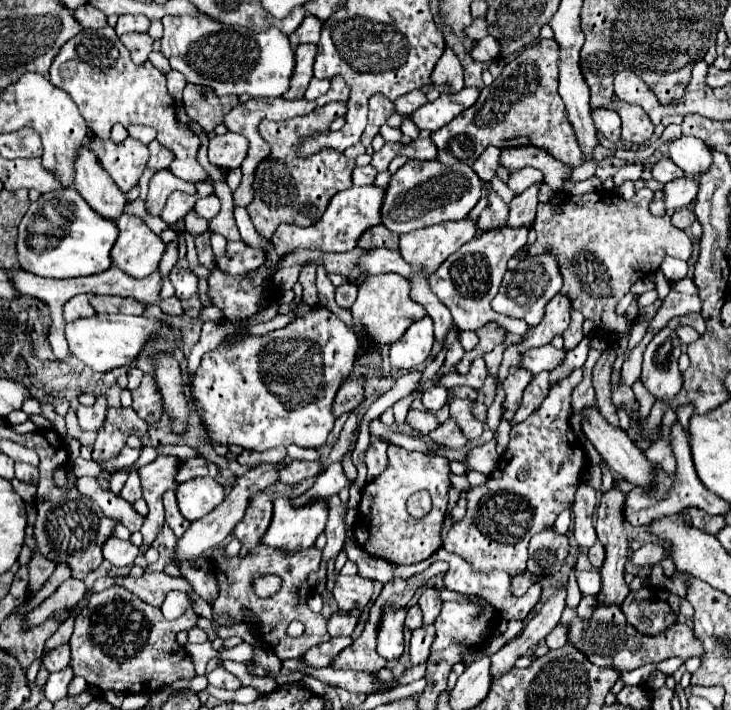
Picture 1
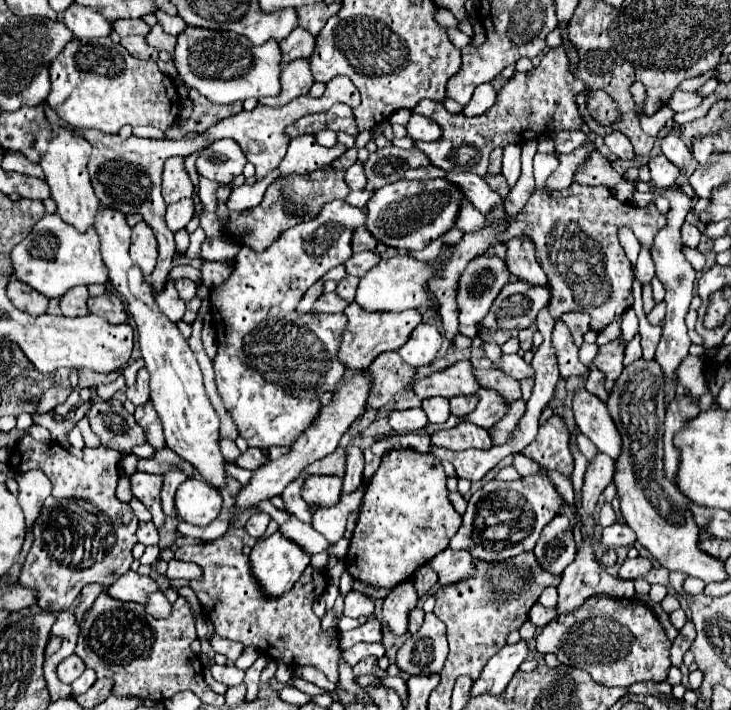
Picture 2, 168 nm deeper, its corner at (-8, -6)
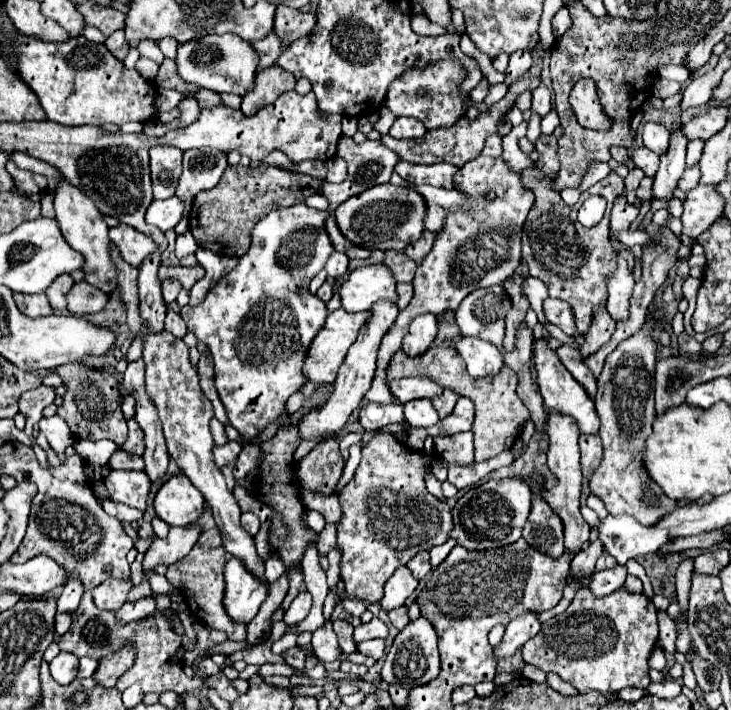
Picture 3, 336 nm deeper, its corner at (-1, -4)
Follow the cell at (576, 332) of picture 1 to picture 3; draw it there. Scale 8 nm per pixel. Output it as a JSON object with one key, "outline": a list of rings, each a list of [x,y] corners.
{"outline":[[[546,297],[546,301],[544,301],[544,315],[546,315],[548,323],[560,327],[566,335],[574,335],[576,333],[574,315],[572,315],[572,309],[570,309],[570,305],[566,301]]]}

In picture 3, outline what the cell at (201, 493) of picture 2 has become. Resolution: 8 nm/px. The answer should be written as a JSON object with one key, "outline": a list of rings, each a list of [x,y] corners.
{"outline":[[[180,473],[170,477],[154,497],[156,515],[168,525],[192,525],[204,511],[204,497],[190,483],[190,479]]]}

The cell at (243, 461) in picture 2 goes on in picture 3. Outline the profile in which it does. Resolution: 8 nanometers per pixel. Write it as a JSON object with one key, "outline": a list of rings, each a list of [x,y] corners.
{"outline":[[[228,441],[228,443],[222,445],[222,447],[216,447],[216,445],[214,445],[214,463],[216,463],[218,467],[222,467],[222,465],[234,461],[234,459],[238,457],[240,449],[242,449],[242,445],[236,443],[236,441]]]}

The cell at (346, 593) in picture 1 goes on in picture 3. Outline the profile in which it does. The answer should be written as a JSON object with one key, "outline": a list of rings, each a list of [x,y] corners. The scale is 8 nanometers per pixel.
{"outline":[[[344,597],[344,599],[342,599],[342,605],[344,605],[344,609],[346,609],[352,617],[360,617],[360,615],[366,611],[366,605],[364,605],[362,601],[358,601],[358,599],[352,599],[352,597]]]}

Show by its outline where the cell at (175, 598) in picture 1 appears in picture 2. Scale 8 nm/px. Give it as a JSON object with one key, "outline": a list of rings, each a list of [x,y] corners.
{"outline":[[[155,593],[151,595],[149,603],[147,603],[147,611],[153,615],[153,617],[169,617],[171,615],[171,603],[165,599],[163,593]]]}

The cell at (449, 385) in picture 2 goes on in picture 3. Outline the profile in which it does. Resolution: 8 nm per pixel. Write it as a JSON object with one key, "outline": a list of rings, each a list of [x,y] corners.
{"outline":[[[410,377],[410,379],[390,381],[390,391],[394,397],[398,397],[400,403],[408,403],[412,399],[418,399],[418,393],[422,393],[424,399],[432,399],[436,397],[436,391],[444,391],[444,389],[434,381],[430,381],[428,377]]]}

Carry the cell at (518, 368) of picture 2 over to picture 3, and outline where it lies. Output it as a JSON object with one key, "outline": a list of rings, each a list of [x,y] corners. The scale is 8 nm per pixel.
{"outline":[[[456,335],[452,339],[452,347],[466,361],[468,373],[472,377],[494,375],[502,367],[502,353],[496,345],[490,345],[490,341]]]}

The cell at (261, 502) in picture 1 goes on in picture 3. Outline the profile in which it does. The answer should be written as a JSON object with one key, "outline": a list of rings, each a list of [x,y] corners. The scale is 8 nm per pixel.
{"outline":[[[242,513],[242,527],[254,537],[258,533],[258,529],[260,529],[260,521],[258,521],[258,517],[254,513]]]}

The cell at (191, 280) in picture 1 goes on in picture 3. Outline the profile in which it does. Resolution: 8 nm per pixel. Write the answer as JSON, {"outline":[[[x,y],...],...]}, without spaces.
{"outline":[[[166,279],[166,281],[162,283],[162,299],[164,299],[168,305],[174,303],[176,297],[178,297],[178,293],[180,293],[180,289],[182,289],[182,285],[180,285],[178,281]]]}

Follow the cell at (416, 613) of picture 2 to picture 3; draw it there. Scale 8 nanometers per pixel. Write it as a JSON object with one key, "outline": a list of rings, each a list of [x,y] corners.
{"outline":[[[398,607],[398,609],[392,609],[388,613],[390,617],[390,623],[396,627],[396,629],[402,629],[408,625],[408,613],[406,613],[406,607]]]}

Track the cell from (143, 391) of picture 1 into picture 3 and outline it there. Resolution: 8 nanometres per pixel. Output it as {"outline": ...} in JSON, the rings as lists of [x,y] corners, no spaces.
{"outline":[[[136,419],[128,421],[128,429],[130,429],[130,435],[128,435],[126,443],[122,445],[122,449],[128,453],[134,453],[134,455],[142,455],[144,453],[144,433],[138,427]]]}

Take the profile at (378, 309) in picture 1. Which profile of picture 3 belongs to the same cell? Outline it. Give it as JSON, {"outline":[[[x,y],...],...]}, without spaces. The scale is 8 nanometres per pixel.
{"outline":[[[338,309],[334,313],[328,315],[326,319],[326,325],[322,327],[322,331],[318,331],[318,335],[314,337],[314,341],[310,343],[310,349],[308,349],[308,355],[306,355],[306,361],[304,361],[304,367],[302,367],[302,373],[306,373],[306,379],[320,385],[320,383],[332,383],[336,373],[338,373],[338,367],[342,365],[352,341],[358,337],[358,331],[360,327],[364,325],[364,321],[370,317],[368,311],[362,311],[362,313],[346,313],[344,309]]]}

